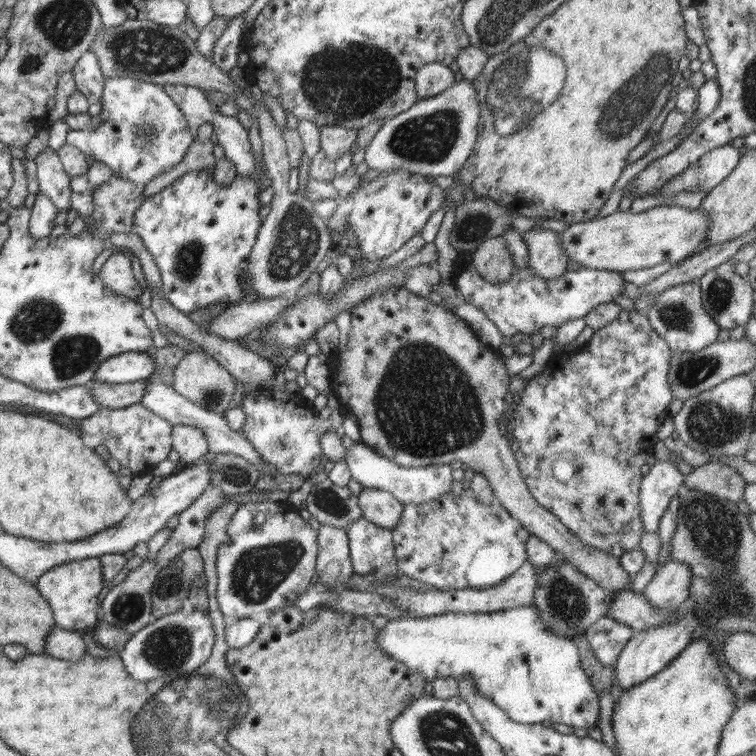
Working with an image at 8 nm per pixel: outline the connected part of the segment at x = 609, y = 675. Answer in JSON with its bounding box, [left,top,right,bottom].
[572,632,615,695]

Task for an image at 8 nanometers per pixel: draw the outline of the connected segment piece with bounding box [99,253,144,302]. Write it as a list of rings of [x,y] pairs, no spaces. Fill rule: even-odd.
[[[114,253],[112,258],[108,258],[108,266],[110,268],[100,269],[101,281],[116,294],[138,302],[144,288],[134,277],[130,258],[124,254]]]

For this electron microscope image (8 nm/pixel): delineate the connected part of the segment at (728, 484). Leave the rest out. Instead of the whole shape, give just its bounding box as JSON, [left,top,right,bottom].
[684,462,746,504]

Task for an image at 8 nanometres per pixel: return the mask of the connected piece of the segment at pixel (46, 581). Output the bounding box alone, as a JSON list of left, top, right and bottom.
[34,557,104,632]

